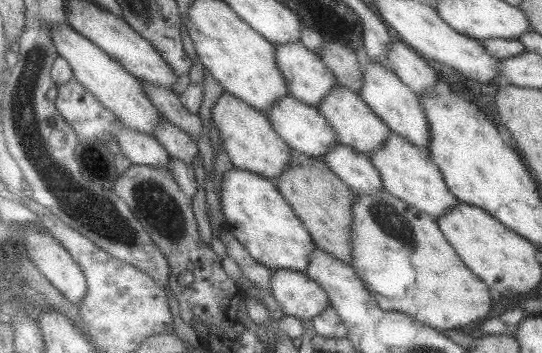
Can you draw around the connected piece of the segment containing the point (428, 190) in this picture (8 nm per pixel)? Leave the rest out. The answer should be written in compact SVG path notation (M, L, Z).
M390 132L382 148L372 152L369 157L382 177L383 188L410 206L426 212L435 219L452 210L454 206L458 206L458 199L450 192L442 172L433 163L428 150L414 146L396 132Z

